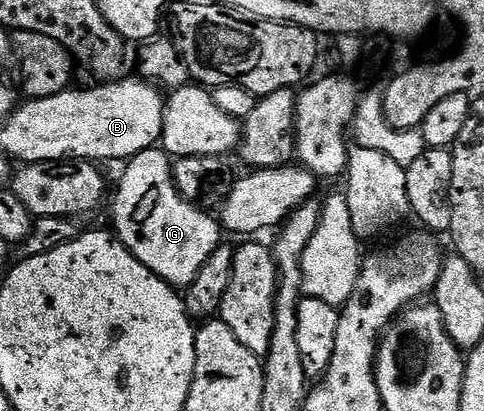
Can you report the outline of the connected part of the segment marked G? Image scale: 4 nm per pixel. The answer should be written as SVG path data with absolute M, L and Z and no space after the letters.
M153 147L128 159L115 196L116 237L153 274L174 288L187 288L199 268L222 243L223 228L200 207L191 205L175 188L170 155Z

